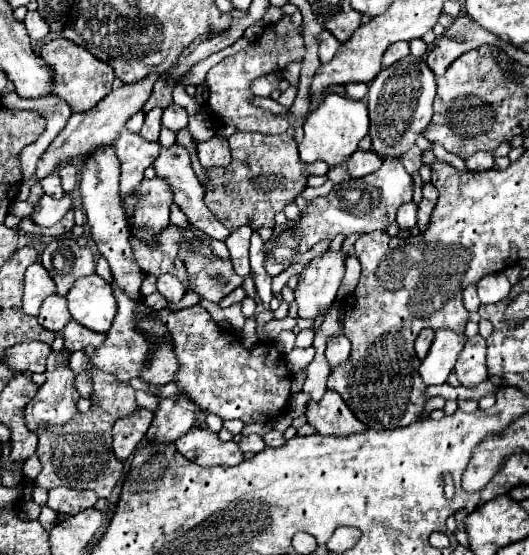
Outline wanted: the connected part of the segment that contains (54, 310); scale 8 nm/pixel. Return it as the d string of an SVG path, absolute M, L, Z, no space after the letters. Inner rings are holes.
M57 294L49 296L49 298L43 302L37 320L39 320L39 324L41 324L43 328L53 330L53 332L59 332L59 330L71 320L69 310L67 310L67 300L61 298L61 296L57 296Z

